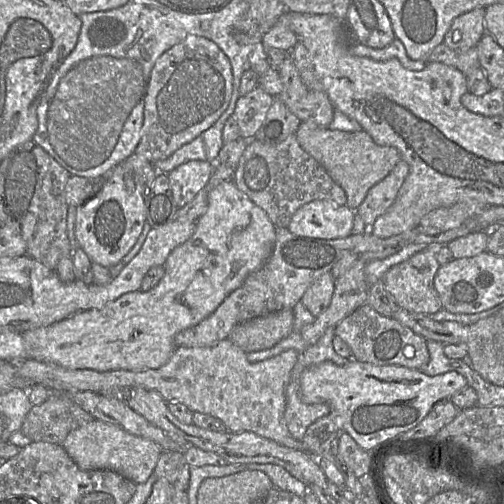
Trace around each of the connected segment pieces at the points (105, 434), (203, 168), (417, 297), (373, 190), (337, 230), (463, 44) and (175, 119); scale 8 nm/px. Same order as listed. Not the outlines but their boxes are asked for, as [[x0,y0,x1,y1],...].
[[62,419,163,484],[168,160,214,209],[382,248,443,315],[356,160,409,230],[288,200,355,239],[444,7,486,51],[135,36,232,164]]

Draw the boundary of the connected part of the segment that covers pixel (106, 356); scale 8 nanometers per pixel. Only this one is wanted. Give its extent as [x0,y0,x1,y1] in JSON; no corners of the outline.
[22,181,275,372]

